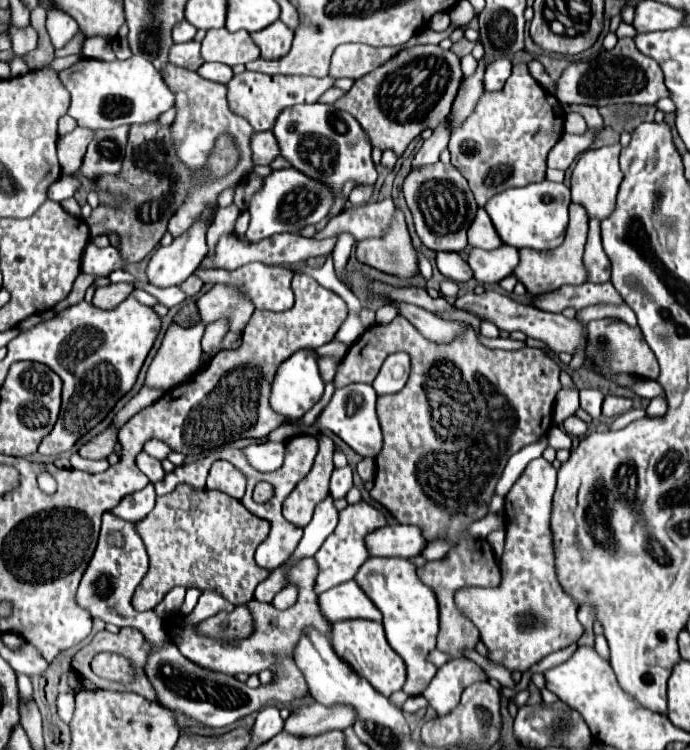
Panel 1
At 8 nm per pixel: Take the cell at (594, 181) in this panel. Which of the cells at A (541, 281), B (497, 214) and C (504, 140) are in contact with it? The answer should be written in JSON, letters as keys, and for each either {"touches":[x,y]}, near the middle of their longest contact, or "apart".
{"A":{"touches":[583,208]},"B":{"touches":[570,195]},"C":"apart"}

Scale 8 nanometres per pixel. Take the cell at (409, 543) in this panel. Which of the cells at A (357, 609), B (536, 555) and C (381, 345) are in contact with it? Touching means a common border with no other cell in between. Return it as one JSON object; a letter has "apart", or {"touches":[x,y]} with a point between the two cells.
{"A":"apart","B":"apart","C":{"touches":[416,527]}}

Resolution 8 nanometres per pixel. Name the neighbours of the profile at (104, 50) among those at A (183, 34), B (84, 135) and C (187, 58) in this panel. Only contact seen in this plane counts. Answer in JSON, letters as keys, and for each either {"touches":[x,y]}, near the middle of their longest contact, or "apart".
{"A":"apart","B":"apart","C":"apart"}

